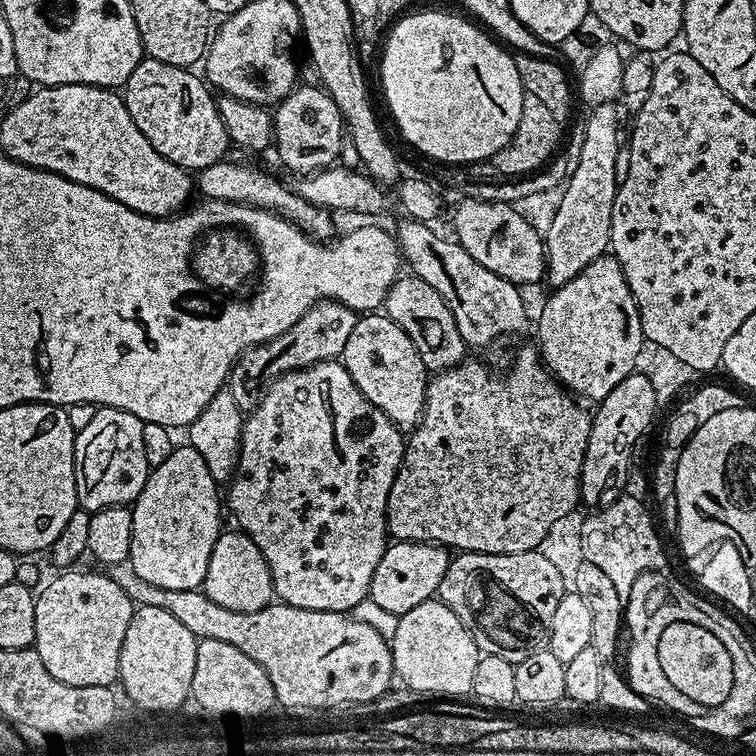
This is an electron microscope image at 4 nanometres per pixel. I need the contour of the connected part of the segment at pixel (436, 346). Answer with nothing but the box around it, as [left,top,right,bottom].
[382,274,468,374]

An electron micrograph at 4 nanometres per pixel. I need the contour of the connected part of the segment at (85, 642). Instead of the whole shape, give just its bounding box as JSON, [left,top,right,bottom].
[34,571,134,686]

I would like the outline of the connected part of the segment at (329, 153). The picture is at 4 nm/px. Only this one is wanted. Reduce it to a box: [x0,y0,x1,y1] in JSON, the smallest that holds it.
[274,86,346,174]

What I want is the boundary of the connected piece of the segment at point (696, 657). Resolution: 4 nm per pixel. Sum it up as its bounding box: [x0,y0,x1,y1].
[658,622,734,709]

